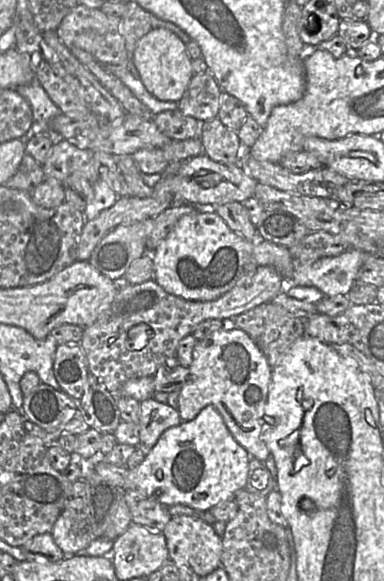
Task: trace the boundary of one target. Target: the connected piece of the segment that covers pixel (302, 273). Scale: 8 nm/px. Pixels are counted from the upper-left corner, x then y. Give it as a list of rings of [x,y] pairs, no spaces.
[[[349,248],[337,256],[323,257],[311,265],[296,265],[290,280],[285,280],[289,285],[316,287],[325,297],[347,295],[354,283],[356,275],[367,258],[364,251]]]

